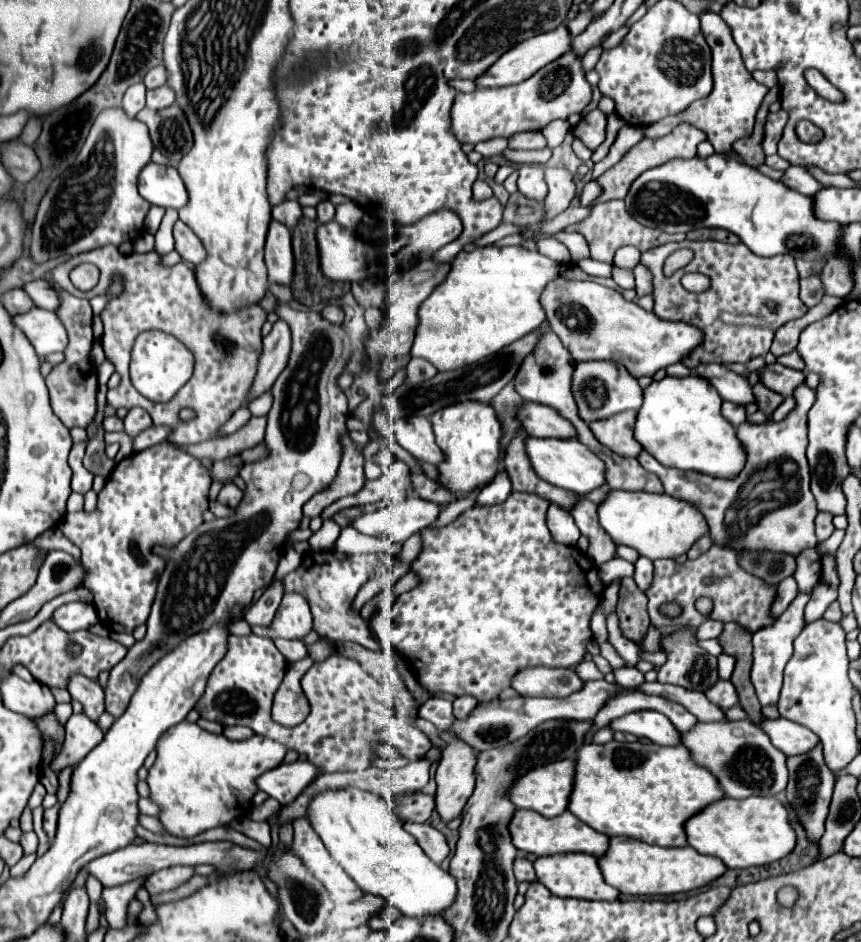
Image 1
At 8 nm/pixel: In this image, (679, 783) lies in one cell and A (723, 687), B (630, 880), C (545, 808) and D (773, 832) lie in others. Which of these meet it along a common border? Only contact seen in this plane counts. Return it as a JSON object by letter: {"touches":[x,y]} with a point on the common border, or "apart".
{"A":"apart","B":{"touches":[647,843]},"C":{"touches":[571,785]},"D":{"touches":[693,815]}}

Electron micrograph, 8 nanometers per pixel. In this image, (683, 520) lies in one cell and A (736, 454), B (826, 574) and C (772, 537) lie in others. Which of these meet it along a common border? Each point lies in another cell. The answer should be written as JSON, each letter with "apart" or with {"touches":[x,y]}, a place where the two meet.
{"A":"apart","B":"apart","C":{"touches":[693,505]}}

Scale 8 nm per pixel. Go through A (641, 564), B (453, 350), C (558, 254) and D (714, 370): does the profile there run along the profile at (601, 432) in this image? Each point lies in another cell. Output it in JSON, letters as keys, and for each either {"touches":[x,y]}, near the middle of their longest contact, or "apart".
{"A":"apart","B":"apart","C":"apart","D":"apart"}

